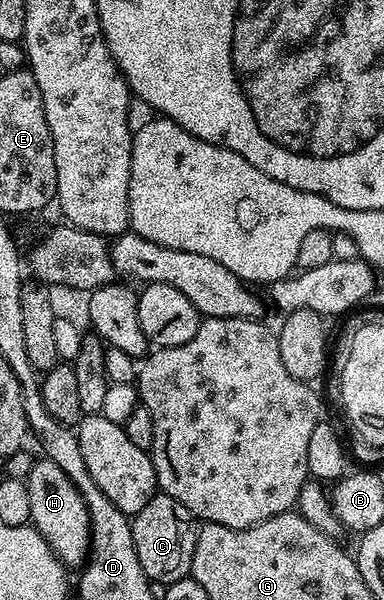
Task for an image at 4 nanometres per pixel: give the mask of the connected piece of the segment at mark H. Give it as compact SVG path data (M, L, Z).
M44 458L38 459L38 464L33 464L29 468L29 476L25 480L27 490L31 494L31 524L37 532L51 546L61 563L66 566L84 565L89 558L89 539L91 538L91 522L87 514L87 506L71 486L71 478L55 466L55 462Z

